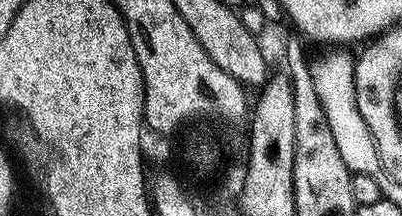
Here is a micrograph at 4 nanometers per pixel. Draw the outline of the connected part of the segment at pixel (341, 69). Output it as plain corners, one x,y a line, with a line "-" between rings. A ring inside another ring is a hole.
327,53
320,61
311,61
309,68
313,87
317,91
317,99
323,105
323,110
329,123
329,131
333,131
333,139
337,143
337,151
341,151
341,159
345,159
345,167
353,173
370,173
372,175
380,172
379,152
377,143
369,129
369,123
361,115
361,111
355,102
355,63
356,58
347,53

